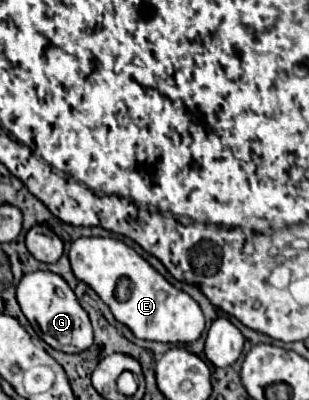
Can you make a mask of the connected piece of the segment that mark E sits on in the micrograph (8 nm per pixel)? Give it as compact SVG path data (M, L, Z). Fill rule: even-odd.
M81 237L71 243L69 261L73 275L81 283L89 285L111 309L113 317L129 327L137 339L187 345L201 337L205 329L205 317L197 301L193 301L181 289L175 289L123 241L113 237Z

